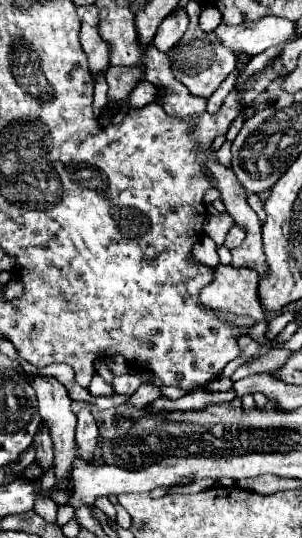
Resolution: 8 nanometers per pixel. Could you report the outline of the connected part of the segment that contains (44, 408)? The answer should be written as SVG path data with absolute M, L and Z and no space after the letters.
M31 377L31 387L37 391L37 399L39 399L39 415L43 419L43 423L47 425L51 439L53 439L53 449L55 449L55 491L51 493L51 499L57 505L69 505L71 499L71 467L75 461L75 425L77 425L77 417L71 413L71 399L67 389L63 387L63 383L59 383L55 377Z

